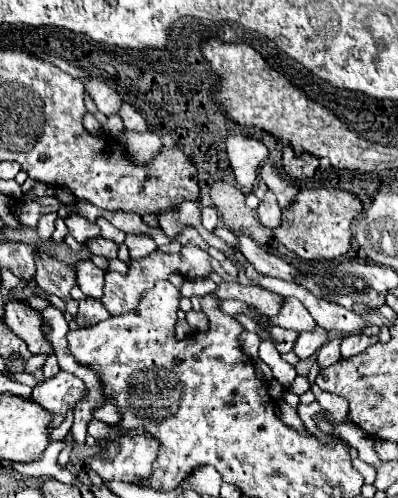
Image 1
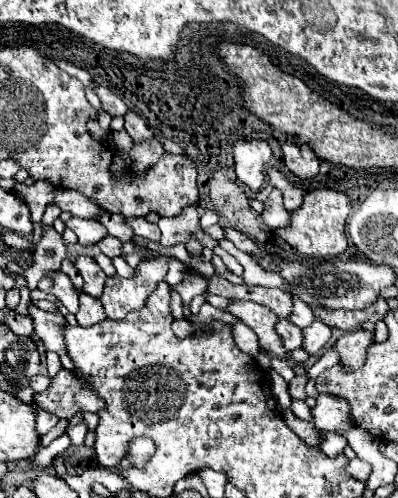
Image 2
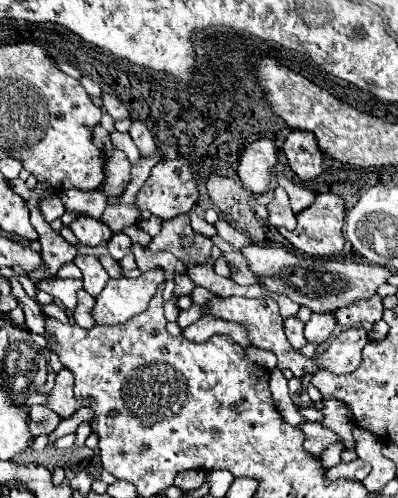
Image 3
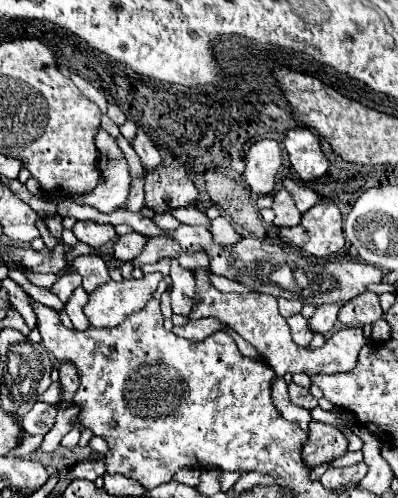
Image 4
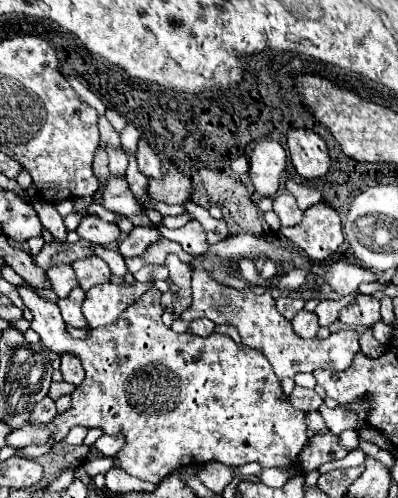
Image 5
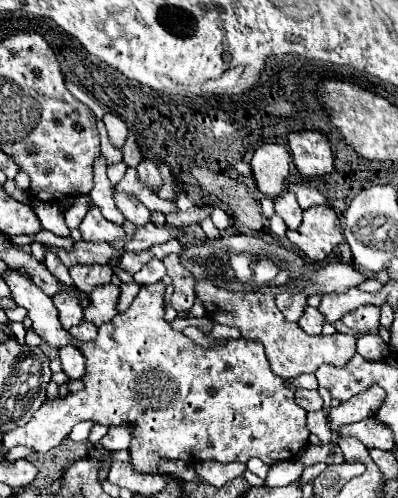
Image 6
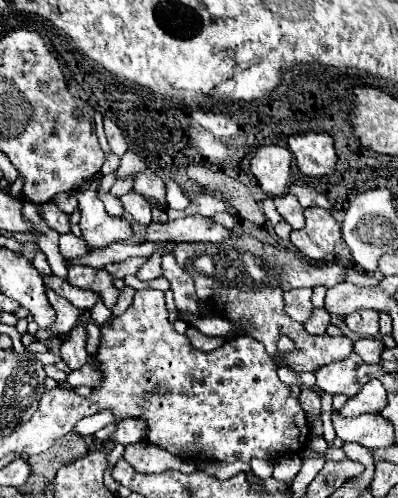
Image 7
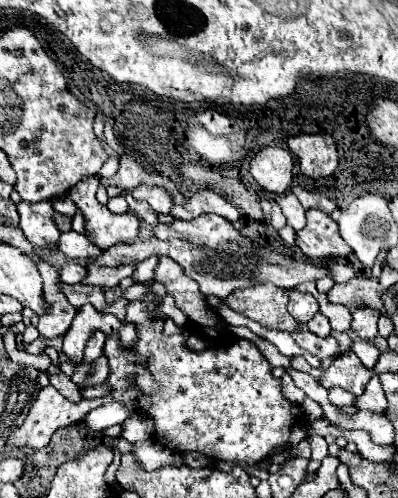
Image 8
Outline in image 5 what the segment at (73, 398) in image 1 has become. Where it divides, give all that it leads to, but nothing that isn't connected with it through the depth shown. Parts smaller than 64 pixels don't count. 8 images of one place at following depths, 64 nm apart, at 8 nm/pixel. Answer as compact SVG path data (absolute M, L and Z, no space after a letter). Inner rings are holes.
M60 356L60 362L62 362L60 372L64 380L78 386L84 380L84 368L80 368L80 360L76 360L74 356Z

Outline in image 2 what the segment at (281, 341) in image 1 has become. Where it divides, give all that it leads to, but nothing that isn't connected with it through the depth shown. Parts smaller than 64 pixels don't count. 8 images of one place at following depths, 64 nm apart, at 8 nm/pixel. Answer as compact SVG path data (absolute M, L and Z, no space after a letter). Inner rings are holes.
M280 318L278 324L276 324L276 332L284 338L284 348L286 350L302 348L302 330L296 324L292 324L290 320Z

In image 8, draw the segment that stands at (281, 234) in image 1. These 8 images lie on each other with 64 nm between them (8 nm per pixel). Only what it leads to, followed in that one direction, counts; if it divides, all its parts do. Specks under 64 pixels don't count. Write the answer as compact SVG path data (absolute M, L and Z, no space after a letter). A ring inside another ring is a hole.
M320 210L306 212L308 224L296 232L298 248L310 258L346 258L352 250L338 232L338 224Z

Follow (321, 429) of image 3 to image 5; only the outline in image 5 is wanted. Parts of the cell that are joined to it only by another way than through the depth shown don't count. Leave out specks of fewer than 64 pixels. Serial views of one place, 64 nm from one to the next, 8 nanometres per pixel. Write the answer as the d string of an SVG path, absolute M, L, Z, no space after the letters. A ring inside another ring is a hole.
M328 432L324 436L314 436L300 452L300 468L304 472L316 470L320 464L330 462L330 460L340 460L349 452L340 446L338 438Z

